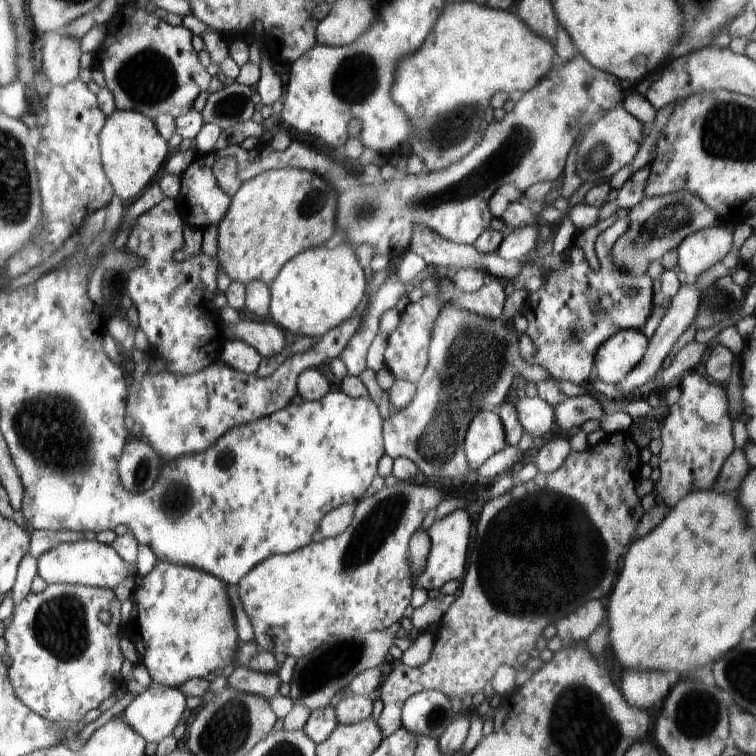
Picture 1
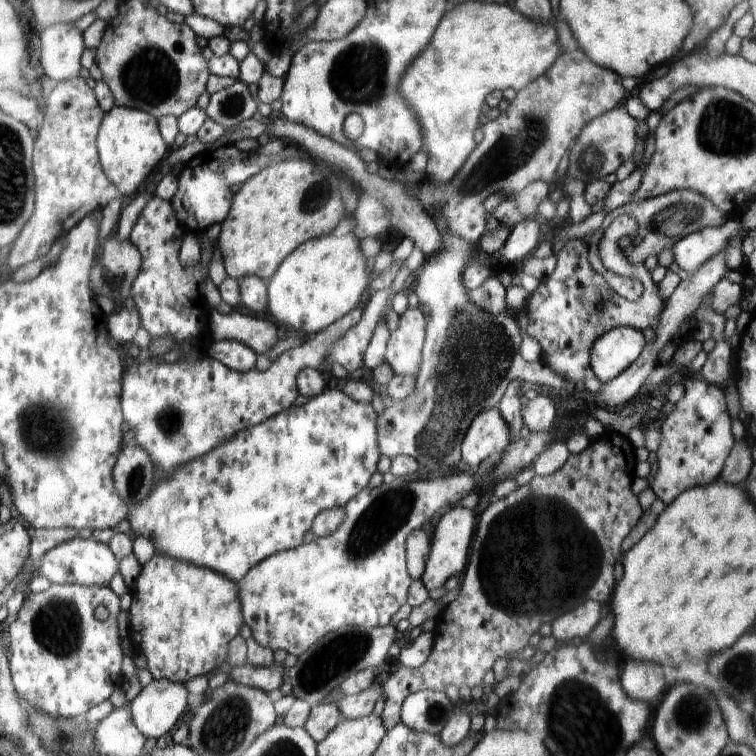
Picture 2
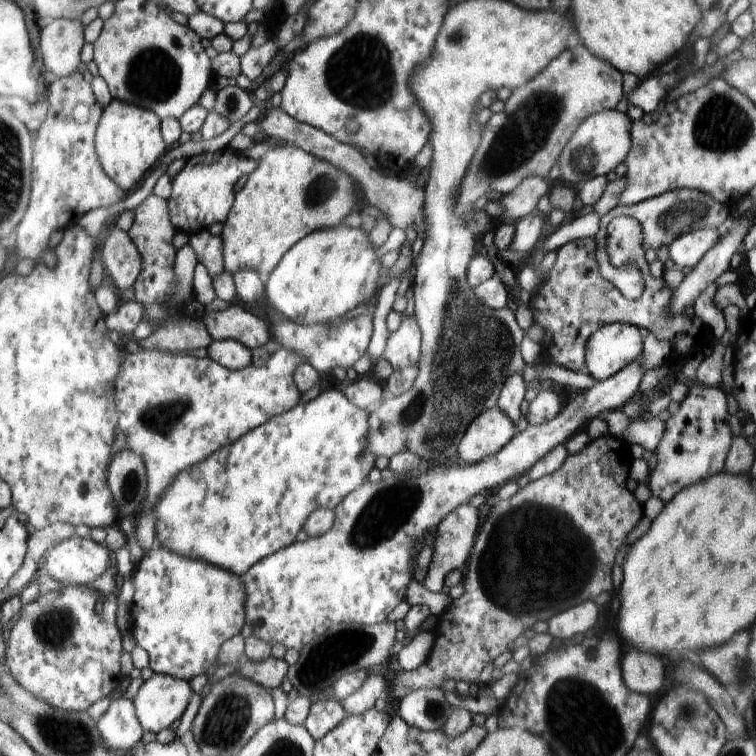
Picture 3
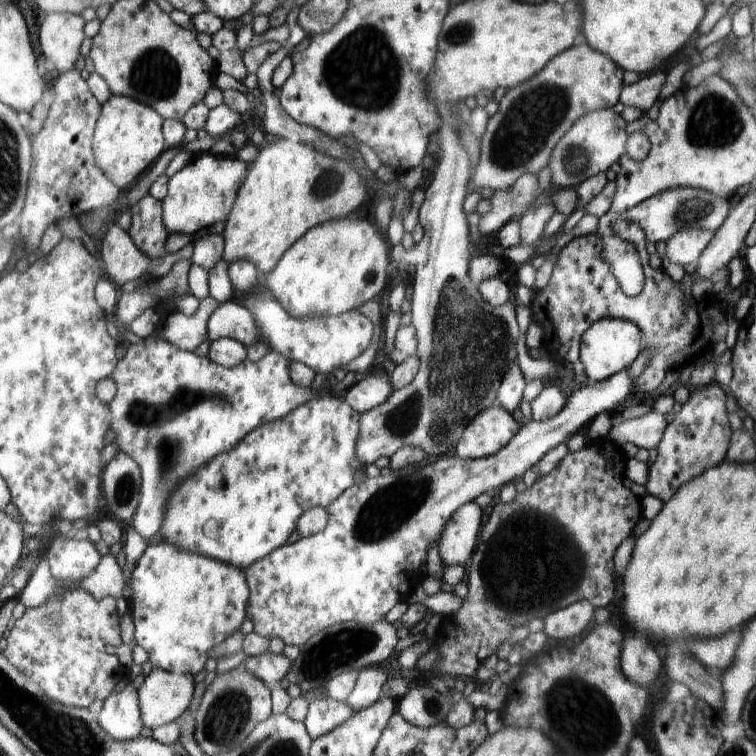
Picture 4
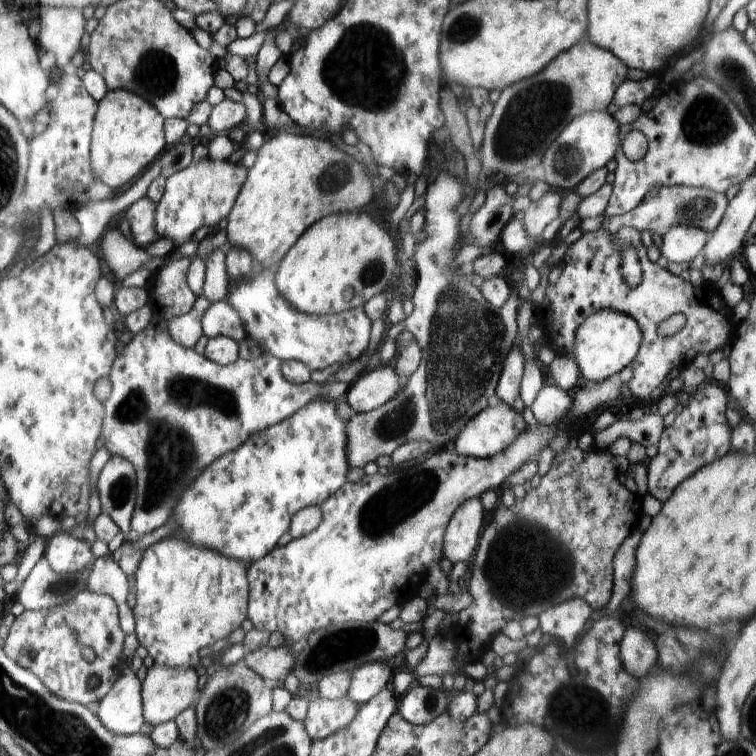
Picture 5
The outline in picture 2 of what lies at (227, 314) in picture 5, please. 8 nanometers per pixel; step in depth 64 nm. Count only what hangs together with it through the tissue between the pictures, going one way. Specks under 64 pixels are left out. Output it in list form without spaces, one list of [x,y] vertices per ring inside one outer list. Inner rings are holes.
[[[212,309],[209,325],[216,341],[235,340],[251,347],[256,354],[270,350],[278,342],[278,329],[269,319],[252,318],[247,313],[232,311],[229,315]]]

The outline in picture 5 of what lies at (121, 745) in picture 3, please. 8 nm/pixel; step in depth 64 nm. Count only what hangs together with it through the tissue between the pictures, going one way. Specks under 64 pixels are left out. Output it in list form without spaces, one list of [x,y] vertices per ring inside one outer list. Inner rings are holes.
[[[137,664],[125,665],[110,692],[95,714],[109,731],[117,735],[140,732],[142,720],[142,683],[136,677]]]

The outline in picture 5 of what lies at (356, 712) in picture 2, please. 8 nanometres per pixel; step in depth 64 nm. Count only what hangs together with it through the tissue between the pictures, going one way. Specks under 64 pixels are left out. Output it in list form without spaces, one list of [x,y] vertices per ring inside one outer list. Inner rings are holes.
[[[378,662],[360,665],[352,671],[347,696],[358,706],[364,706],[383,688],[390,686],[394,676],[393,671],[388,662],[385,662],[385,665]]]

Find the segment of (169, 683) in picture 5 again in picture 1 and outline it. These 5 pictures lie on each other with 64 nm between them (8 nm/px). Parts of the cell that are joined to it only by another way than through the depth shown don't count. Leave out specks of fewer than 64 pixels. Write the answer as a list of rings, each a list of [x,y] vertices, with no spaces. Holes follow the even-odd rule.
[[[153,683],[137,695],[121,715],[132,730],[148,742],[158,744],[172,735],[178,726],[182,712],[186,710],[184,700],[184,694],[177,687]]]

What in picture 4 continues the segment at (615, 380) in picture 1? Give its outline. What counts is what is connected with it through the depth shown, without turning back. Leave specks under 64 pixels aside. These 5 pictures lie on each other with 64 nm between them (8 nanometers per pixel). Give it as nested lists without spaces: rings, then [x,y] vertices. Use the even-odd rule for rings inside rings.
[[[615,318],[596,321],[588,327],[580,340],[580,360],[584,364],[584,374],[590,382],[606,381],[621,370],[628,369],[643,348],[642,331],[636,323]]]

